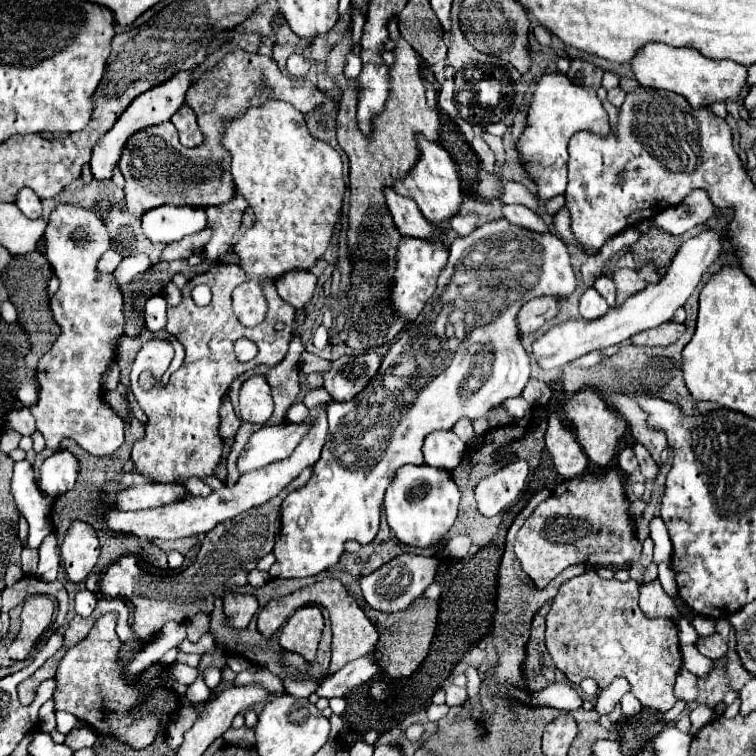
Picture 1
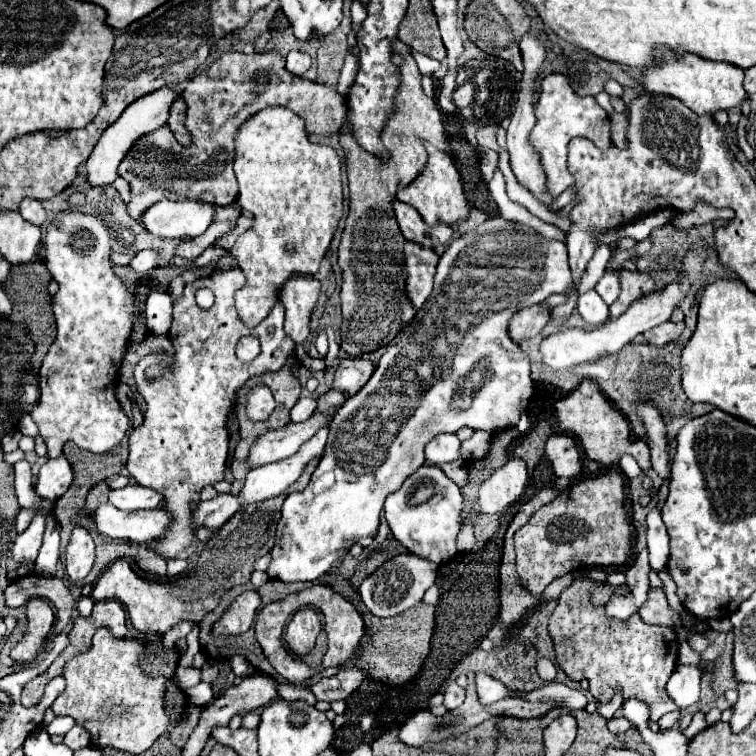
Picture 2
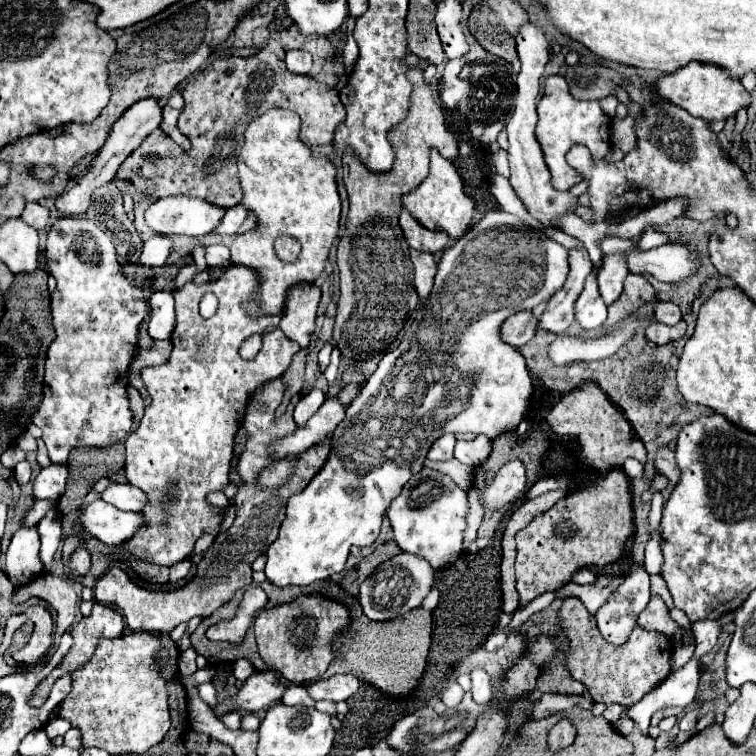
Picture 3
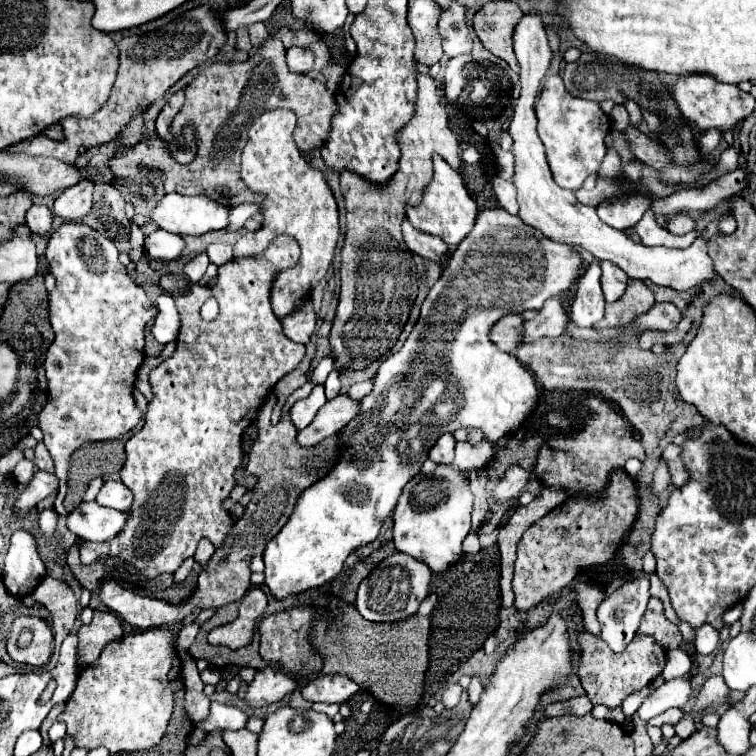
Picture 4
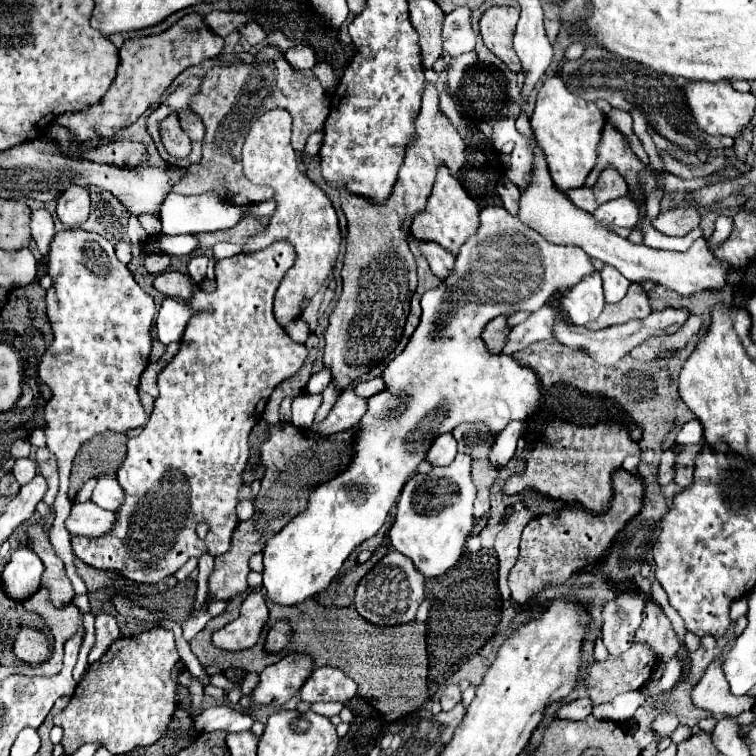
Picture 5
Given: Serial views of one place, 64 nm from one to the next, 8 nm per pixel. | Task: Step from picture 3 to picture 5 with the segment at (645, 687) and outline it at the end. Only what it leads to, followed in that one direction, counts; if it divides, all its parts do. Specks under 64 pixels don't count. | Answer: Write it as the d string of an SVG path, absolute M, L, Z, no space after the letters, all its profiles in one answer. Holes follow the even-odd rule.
M634 642L630 650L626 650L624 654L620 656L608 656L606 662L600 662L600 660L594 660L582 674L582 680L584 680L584 686L588 690L588 696L594 704L604 704L604 702L612 702L618 694L622 692L630 692L630 690L638 690L642 688L654 668L656 668L656 662L658 658L654 656L652 648L648 644L642 644L642 642Z

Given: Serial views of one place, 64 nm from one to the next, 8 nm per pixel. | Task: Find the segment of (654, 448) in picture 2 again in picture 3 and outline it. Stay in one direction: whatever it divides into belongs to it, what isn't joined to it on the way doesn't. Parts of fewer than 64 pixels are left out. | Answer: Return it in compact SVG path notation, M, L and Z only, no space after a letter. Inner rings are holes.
M658 448L658 454L654 458L654 464L656 464L656 470L670 480L670 484L676 484L678 482L676 460L674 460L674 452L670 448Z

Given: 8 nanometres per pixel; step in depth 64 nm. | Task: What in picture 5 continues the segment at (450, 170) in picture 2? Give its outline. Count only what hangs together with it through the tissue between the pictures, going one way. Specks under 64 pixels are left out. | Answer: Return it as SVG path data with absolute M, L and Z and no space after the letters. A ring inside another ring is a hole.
M440 164L434 188L426 202L426 208L422 212L414 214L412 234L420 240L436 240L444 248L448 248L452 254L456 254L460 250L460 246L476 232L476 226L480 226L478 212L480 212L480 208L478 208L476 200L472 196L468 196L462 182L456 176L452 176L452 172L448 170L446 164Z

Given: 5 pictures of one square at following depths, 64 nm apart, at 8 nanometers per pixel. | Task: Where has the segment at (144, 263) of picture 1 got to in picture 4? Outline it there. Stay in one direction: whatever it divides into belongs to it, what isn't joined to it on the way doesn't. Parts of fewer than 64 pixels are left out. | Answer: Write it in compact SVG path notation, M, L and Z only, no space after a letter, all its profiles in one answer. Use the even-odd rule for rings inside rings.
M156 230L154 234L146 236L146 242L144 242L146 256L158 262L170 262L178 258L182 254L182 248L184 248L184 240L180 236L174 236L162 230Z

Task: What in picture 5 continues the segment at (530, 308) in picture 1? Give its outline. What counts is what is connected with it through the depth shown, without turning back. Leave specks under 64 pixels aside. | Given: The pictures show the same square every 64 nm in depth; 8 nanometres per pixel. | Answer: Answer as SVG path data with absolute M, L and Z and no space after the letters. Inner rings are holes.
M506 316L494 318L486 328L484 328L484 342L488 342L488 348L494 354L500 354L504 350L504 342L510 334L510 326L506 324Z

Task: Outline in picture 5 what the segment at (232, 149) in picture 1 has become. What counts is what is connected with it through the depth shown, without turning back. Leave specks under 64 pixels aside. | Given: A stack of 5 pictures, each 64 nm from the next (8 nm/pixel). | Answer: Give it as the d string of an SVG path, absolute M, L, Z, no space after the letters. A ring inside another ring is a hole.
M280 108L270 110L250 126L242 150L244 176L256 186L270 186L276 200L276 210L272 212L268 226L262 232L246 238L246 242L242 244L242 252L264 250L276 240L288 240L296 248L296 262L284 274L274 296L274 316L280 326L286 326L290 320L298 318L308 306L310 298L320 290L330 270L334 268L342 240L338 216L328 194L298 168L298 156L290 142L290 130L290 112Z

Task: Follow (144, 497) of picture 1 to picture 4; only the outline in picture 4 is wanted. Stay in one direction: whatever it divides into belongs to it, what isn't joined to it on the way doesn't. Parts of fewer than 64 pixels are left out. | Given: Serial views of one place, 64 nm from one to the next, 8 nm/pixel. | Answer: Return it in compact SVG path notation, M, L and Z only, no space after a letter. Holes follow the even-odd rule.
M106 480L102 490L96 496L96 502L108 508L128 512L132 508L132 490L116 480Z

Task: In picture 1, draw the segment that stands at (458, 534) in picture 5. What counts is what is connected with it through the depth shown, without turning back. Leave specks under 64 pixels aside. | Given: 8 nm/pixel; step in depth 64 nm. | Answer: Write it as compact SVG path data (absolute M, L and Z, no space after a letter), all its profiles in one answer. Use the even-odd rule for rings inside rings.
M402 466L384 496L386 520L396 538L404 544L428 548L444 538L458 514L460 492L450 472L432 466Z

